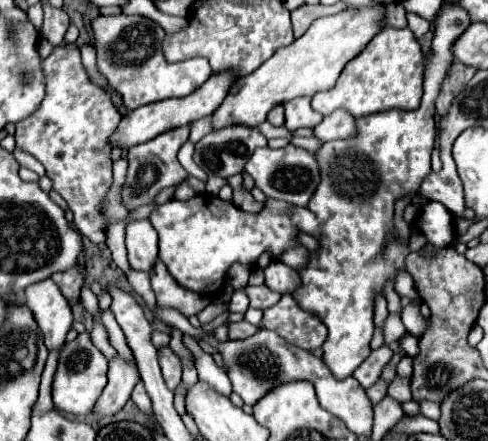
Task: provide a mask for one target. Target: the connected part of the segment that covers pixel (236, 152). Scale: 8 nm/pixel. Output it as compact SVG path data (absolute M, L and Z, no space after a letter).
M233 124L233 126L225 126L221 130L213 130L211 134L207 134L203 140L199 140L195 144L195 156L193 160L197 162L197 166L207 172L207 176L221 176L221 178L229 178L233 174L241 174L245 162L251 158L251 154L261 148L267 146L267 138L257 130L257 128L249 128L249 126L241 126L241 124Z

